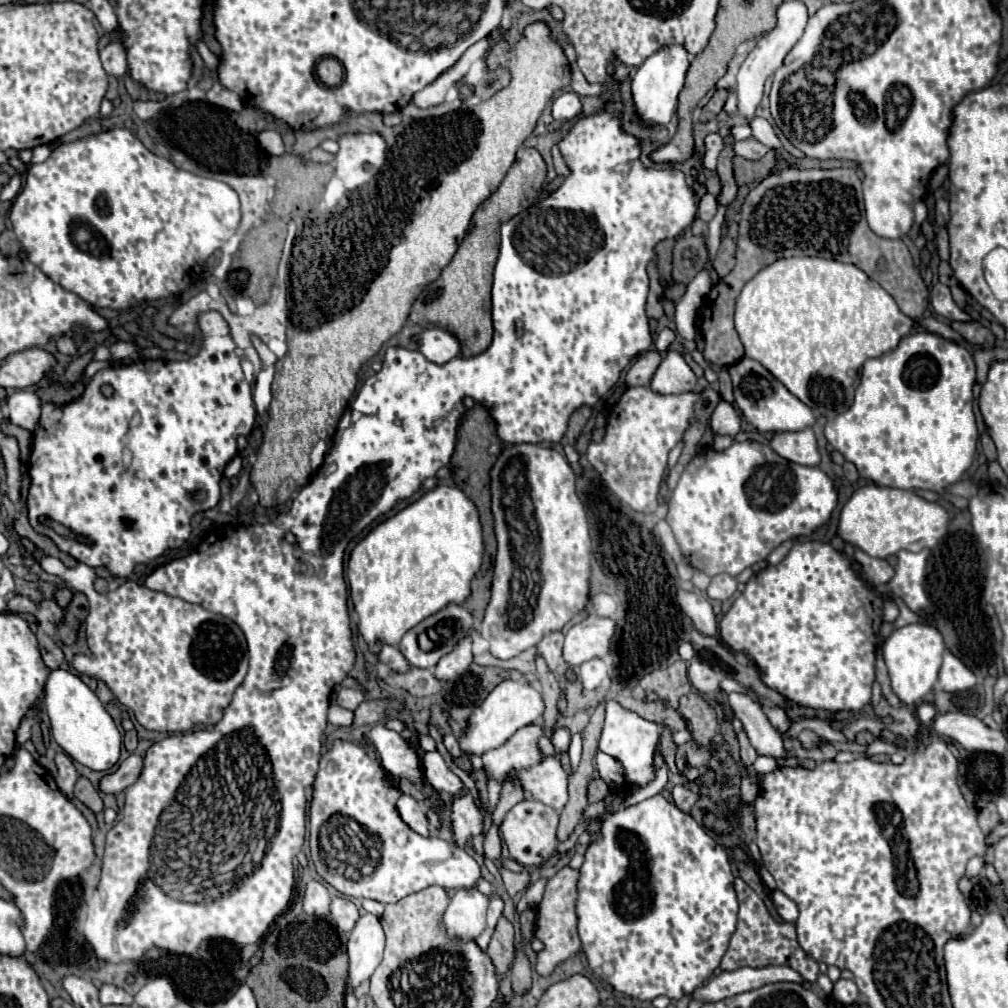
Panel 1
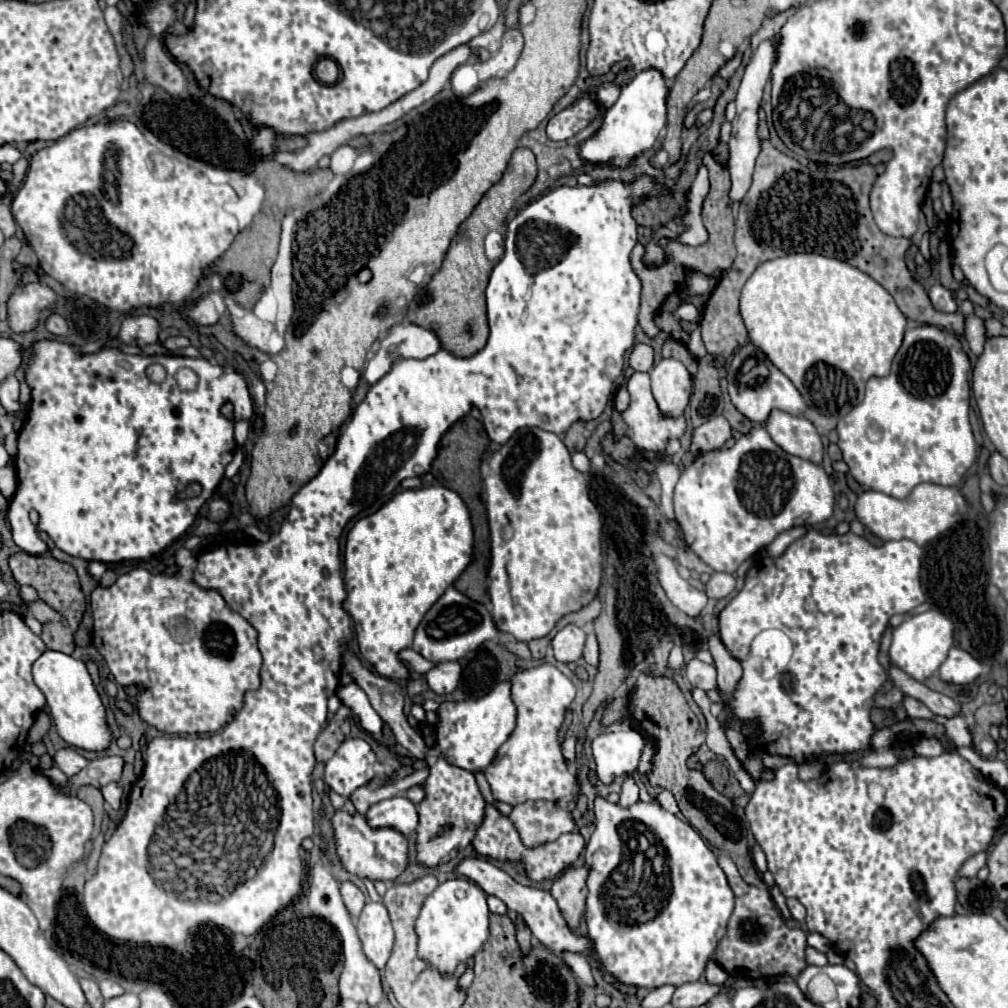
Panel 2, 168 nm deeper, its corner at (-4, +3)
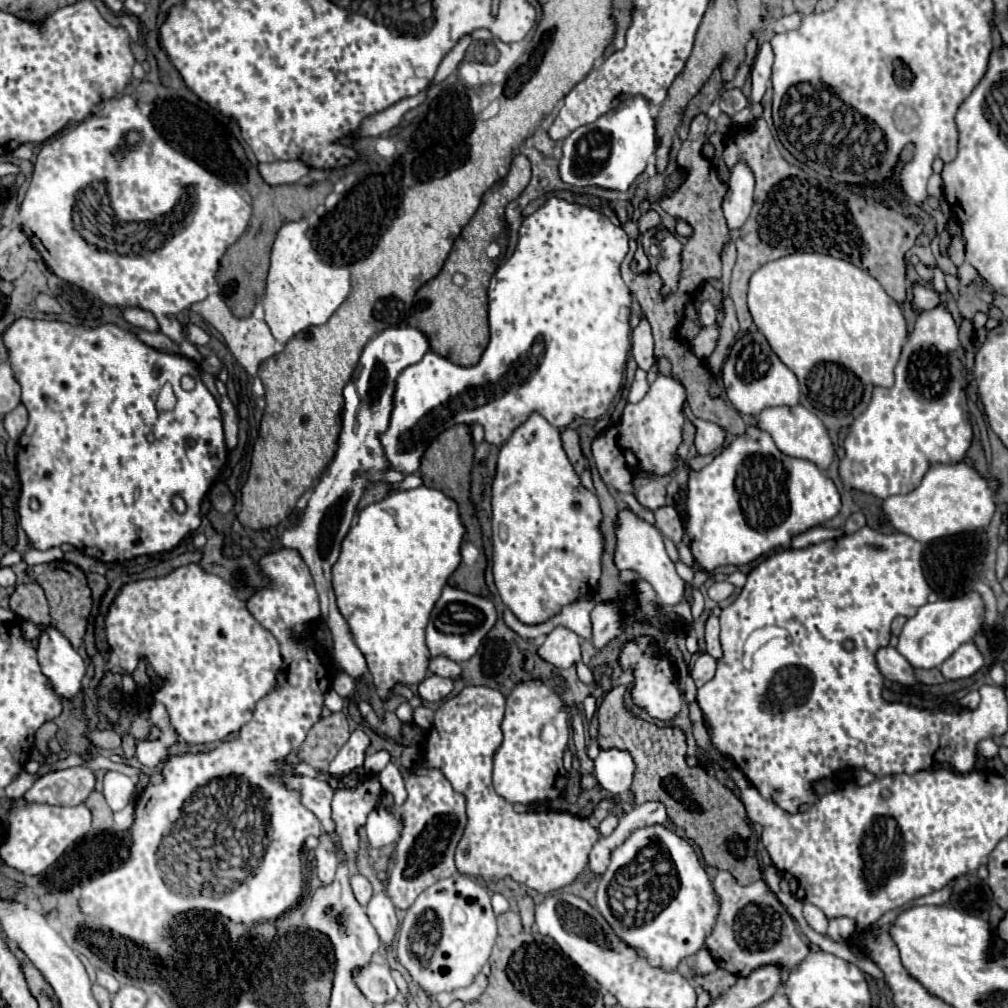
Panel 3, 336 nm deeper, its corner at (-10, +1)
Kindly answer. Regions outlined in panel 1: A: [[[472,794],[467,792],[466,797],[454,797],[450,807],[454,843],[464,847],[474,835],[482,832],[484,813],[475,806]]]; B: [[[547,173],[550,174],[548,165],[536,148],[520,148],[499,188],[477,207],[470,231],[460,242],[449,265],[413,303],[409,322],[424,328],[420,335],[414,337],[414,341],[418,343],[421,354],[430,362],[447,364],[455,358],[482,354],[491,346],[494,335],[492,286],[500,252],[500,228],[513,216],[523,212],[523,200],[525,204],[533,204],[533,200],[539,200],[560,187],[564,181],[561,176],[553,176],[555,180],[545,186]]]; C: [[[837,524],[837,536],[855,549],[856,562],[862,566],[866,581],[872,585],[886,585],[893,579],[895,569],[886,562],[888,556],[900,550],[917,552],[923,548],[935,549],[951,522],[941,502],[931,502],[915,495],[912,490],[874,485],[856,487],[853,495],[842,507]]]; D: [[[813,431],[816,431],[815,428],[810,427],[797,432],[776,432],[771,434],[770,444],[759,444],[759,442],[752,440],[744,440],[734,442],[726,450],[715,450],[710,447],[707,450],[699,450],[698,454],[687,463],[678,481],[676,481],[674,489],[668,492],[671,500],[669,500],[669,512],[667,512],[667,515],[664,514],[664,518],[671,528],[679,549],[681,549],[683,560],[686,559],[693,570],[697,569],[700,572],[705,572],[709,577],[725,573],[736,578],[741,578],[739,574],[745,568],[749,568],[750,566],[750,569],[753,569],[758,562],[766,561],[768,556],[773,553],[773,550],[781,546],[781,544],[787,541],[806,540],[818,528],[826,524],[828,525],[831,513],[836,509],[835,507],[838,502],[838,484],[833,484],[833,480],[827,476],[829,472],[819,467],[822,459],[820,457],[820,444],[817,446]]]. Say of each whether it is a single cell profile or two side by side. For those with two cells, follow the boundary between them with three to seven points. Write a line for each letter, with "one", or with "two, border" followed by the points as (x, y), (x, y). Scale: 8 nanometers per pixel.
A: one
B: two, border (424, 328), (437, 326), (451, 331), (459, 341), (461, 356)
C: two, border (854, 548), (859, 548), (868, 555), (884, 559)
D: two, border (770, 444), (785, 459), (802, 465), (818, 467)

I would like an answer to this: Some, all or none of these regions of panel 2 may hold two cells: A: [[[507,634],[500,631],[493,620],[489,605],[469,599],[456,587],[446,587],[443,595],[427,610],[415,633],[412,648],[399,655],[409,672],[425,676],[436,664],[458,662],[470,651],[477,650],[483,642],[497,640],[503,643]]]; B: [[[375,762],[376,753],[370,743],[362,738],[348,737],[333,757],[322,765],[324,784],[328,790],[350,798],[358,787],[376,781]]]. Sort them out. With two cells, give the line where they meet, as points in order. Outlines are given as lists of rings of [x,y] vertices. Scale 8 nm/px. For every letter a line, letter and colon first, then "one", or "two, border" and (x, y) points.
A: two, border (412, 647), (424, 656), (436, 663)
B: one

